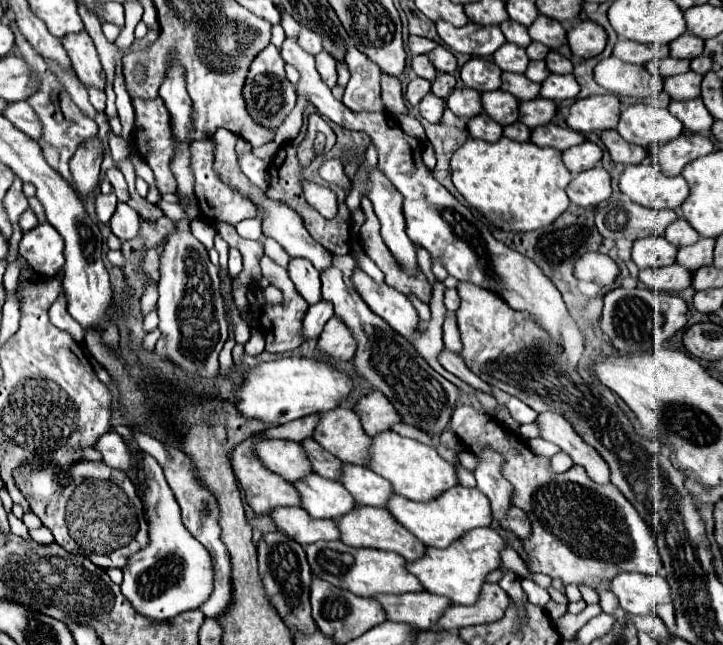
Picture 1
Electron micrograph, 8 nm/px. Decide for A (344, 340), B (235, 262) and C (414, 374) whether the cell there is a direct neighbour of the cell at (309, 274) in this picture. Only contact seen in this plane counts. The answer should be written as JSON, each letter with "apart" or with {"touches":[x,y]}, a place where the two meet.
{"A":"apart","B":"apart","C":{"touches":[320,286]}}

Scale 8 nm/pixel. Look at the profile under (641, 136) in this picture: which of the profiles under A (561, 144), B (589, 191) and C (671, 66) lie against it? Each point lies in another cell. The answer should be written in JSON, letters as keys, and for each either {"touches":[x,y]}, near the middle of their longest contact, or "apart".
{"A":"apart","B":"apart","C":"apart"}

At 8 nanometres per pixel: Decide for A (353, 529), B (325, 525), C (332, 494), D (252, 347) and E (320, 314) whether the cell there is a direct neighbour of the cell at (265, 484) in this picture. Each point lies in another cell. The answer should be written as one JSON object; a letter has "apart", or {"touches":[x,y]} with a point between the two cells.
{"A":"apart","B":{"touches":[284,506]},"C":{"touches":[298,493]},"D":"apart","E":"apart"}

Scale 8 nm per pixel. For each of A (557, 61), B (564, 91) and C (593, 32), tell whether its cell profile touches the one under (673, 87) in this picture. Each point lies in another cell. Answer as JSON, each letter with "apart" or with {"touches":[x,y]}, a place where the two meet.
{"A":"apart","B":"apart","C":"apart"}

